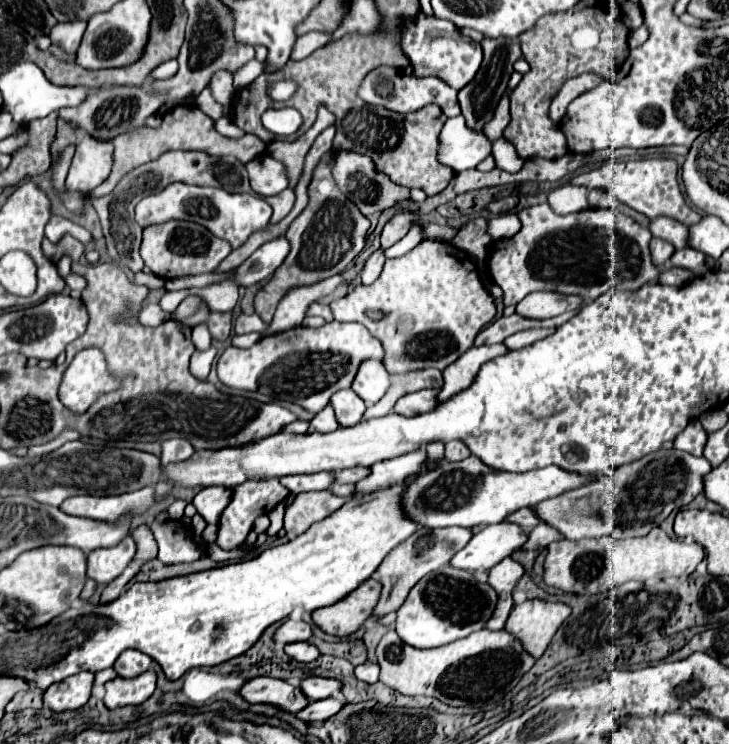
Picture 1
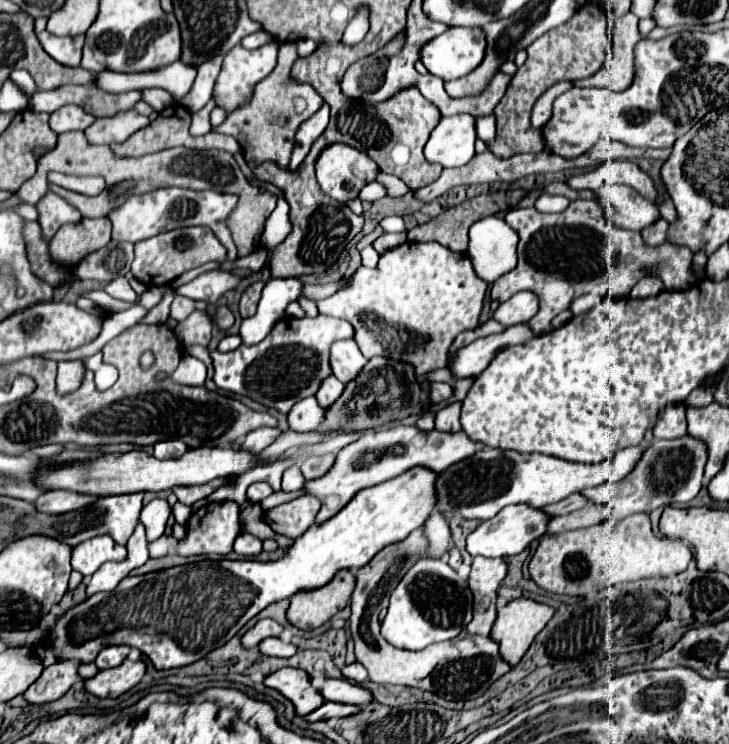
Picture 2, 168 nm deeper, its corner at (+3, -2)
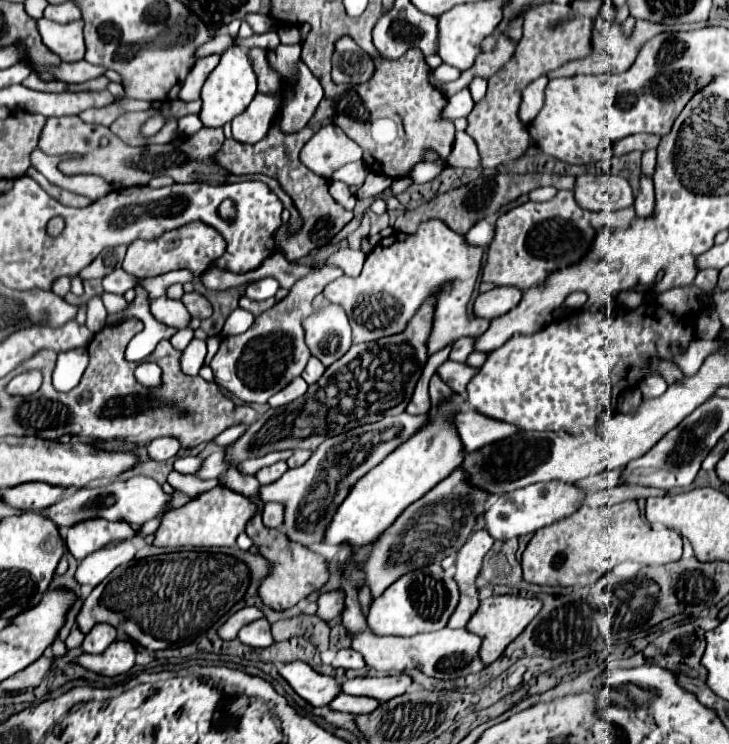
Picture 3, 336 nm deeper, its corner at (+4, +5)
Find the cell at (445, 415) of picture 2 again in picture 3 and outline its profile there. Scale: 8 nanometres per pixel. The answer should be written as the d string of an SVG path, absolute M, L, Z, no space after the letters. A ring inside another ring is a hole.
M434 373L434 377L430 379L430 389L428 389L428 393L430 393L432 405L438 405L440 401L444 401L446 397L450 397L450 395L452 395L450 387L448 387L446 383L442 383L442 379L440 379L440 375L438 375L438 373Z

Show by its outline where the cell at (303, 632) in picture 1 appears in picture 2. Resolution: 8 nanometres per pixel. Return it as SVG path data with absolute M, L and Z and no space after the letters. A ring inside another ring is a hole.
M259 620L245 636L243 636L243 646L245 648L257 648L265 638L271 636L281 636L283 634L283 626L275 620Z

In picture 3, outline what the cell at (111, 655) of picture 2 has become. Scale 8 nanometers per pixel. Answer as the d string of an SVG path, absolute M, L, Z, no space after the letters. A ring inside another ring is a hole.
M96 623L90 633L84 635L82 649L86 653L102 653L112 641L116 641L116 629L108 623Z

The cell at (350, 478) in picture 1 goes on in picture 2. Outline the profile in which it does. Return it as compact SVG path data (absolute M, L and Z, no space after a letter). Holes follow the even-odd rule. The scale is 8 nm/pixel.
M333 452L331 454L321 454L321 456L311 456L303 462L301 470L303 470L303 476L307 480L317 480L321 476L325 476L335 464L335 456Z

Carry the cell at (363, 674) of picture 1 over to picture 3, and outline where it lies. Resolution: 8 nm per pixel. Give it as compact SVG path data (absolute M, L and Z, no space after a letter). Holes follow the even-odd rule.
M352 647L346 649L338 649L336 657L332 661L332 667L340 667L340 669L362 669L366 663L362 659L362 655L358 651L354 651Z

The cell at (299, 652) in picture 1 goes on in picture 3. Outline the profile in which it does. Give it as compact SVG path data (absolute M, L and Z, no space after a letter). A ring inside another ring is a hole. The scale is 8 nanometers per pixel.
M264 617L248 623L246 627L242 627L238 631L238 641L242 641L244 645L250 645L250 647L268 647L268 645L272 645L274 641L270 639L270 623Z

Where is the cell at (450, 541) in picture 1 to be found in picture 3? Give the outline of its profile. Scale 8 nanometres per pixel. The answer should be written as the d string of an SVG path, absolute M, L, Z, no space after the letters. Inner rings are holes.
M362 547L362 551L356 551L354 561L356 567L348 571L346 579L342 581L342 589L346 591L346 611L342 613L342 623L354 631L354 639L352 639L352 647L362 653L364 661L368 667L376 669L376 671L394 671L394 673L402 673L404 669L414 669L418 667L422 673L430 675L430 677L438 677L438 679L456 679L456 677L464 677L470 673L478 673L482 671L484 663L478 659L478 647L480 647L480 639L478 635L472 635L466 629L448 629L444 627L442 631L434 631L434 633L418 633L416 637L376 637L368 627L366 627L366 617L360 609L360 603L356 599L356 587L364 583L364 575L362 575L362 563L368 555L370 547Z

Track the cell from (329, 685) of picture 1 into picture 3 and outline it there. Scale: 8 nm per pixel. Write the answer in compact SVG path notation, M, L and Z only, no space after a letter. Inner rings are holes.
M406 673L394 675L394 677L356 677L356 679L344 679L342 691L348 695L366 695L374 697L378 701L394 699L412 685L412 677Z

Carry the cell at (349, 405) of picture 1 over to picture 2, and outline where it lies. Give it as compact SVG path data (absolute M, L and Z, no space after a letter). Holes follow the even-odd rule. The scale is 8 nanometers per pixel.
M331 376L331 378L327 378L327 382L323 382L323 386L319 388L317 402L319 402L319 406L321 406L323 410L327 410L327 408L331 408L331 406L341 398L343 392L345 392L345 384L339 382L335 376Z

